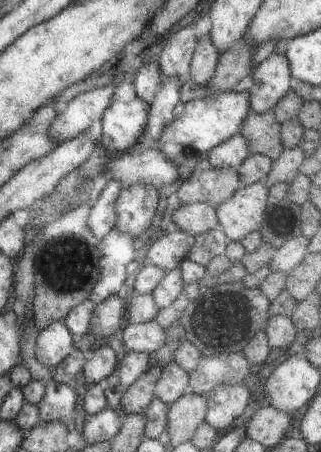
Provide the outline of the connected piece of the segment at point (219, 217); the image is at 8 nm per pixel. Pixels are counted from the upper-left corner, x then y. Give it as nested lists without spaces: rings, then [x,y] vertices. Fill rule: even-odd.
[[[255,182],[238,189],[235,193],[232,193],[231,197],[215,207],[217,224],[220,225],[229,241],[239,241],[252,231],[259,230],[264,217],[264,209],[267,205],[268,191],[269,189],[262,183]]]

